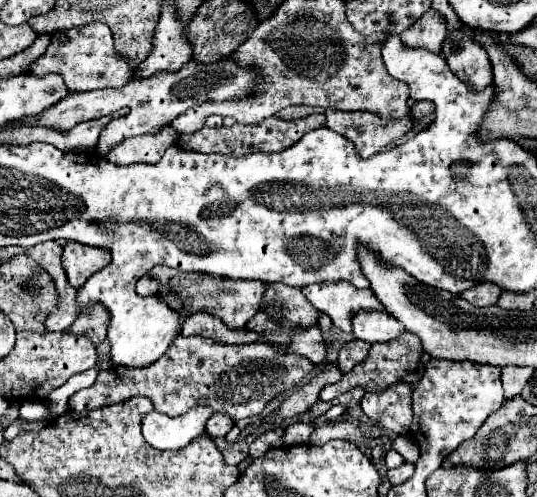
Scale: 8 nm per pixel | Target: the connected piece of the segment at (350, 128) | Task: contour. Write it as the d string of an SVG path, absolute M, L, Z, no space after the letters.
M325 109L325 117L327 127L349 139L355 145L357 155L363 159L391 147L413 129L413 119L409 115L403 119L383 119L375 113Z

